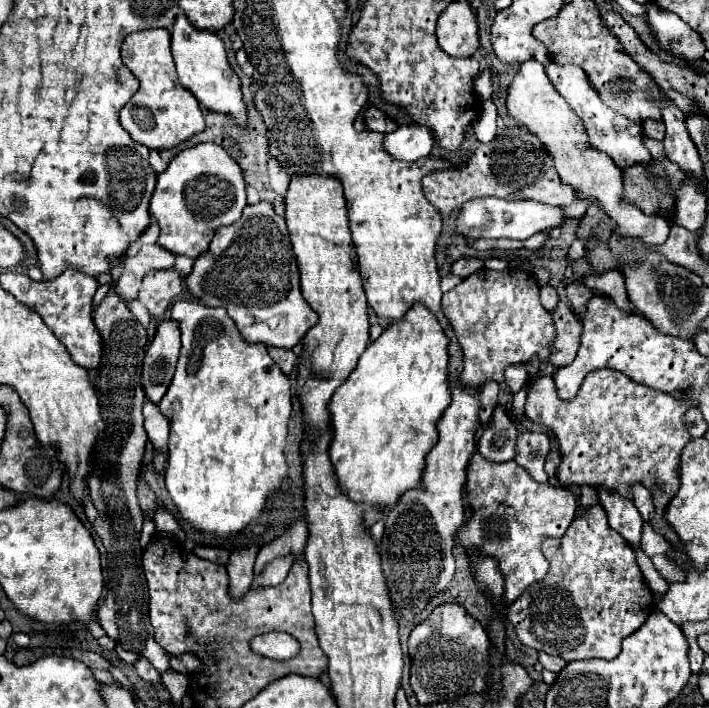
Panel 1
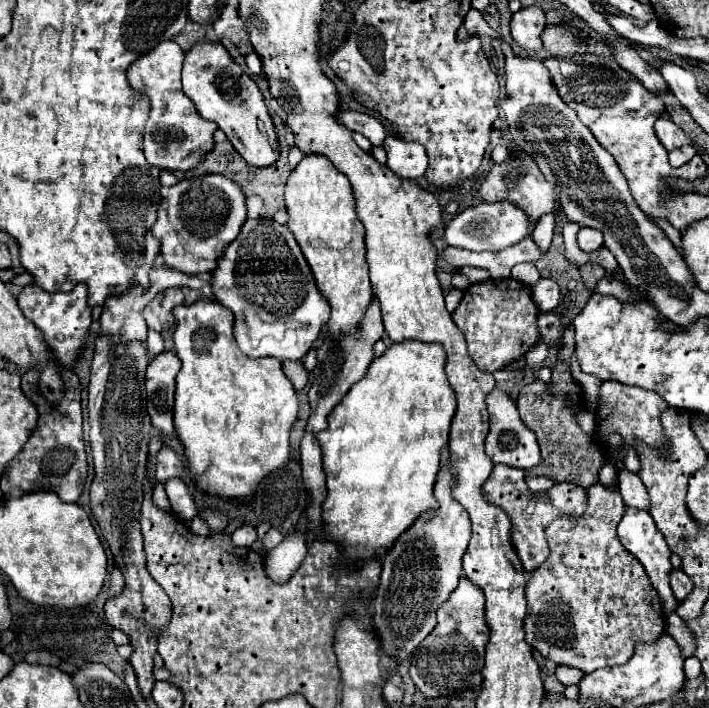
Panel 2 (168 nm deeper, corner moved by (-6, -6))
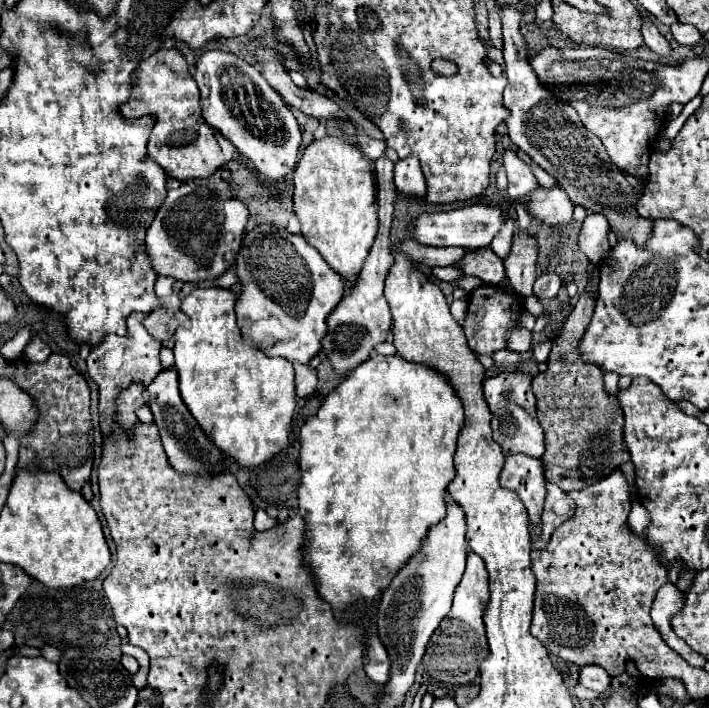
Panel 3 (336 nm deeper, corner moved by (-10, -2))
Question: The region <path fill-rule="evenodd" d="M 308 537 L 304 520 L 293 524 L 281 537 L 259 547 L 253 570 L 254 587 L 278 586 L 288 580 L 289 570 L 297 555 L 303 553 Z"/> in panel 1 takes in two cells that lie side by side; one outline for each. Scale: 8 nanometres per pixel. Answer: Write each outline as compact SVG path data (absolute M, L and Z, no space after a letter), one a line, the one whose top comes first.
M301 520L287 529L281 537L265 542L263 546L259 547L258 555L256 555L253 567L255 575L260 574L275 558L297 557L297 555L302 554L307 537L308 528L306 522Z
M292 556L275 558L260 574L255 575L254 587L278 586L282 581L288 580L289 570L294 560L295 557Z

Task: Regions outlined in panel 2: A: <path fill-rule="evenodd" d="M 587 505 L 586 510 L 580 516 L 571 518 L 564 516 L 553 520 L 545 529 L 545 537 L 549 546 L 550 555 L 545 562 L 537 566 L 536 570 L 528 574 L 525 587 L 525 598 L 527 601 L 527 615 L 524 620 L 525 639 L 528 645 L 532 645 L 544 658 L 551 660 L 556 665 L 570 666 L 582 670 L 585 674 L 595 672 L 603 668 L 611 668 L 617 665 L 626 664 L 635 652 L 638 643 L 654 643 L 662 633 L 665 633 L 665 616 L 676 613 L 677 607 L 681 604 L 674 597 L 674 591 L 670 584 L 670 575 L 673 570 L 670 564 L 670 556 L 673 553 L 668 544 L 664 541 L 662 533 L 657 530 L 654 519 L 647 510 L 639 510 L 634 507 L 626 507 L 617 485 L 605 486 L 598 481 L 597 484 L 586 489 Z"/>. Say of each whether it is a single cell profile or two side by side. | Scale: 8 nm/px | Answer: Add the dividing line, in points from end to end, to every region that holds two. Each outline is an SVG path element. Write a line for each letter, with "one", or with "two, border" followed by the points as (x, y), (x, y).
A: two, border (626, 507), (616, 526), (617, 538), (643, 567), (665, 615)

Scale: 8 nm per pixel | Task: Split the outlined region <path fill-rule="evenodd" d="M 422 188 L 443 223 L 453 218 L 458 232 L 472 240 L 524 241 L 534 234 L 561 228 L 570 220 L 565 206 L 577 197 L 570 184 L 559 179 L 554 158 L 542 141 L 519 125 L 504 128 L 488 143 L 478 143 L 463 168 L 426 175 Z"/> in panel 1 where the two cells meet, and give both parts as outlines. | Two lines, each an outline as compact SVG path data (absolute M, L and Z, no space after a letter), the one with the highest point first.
M523 126L507 127L488 143L478 143L467 157L463 168L432 172L422 180L428 202L440 213L443 223L452 220L462 205L480 197L506 201L535 200L543 204L568 206L577 197L570 184L562 182L553 156L543 143Z
M480 197L462 205L454 221L458 232L466 239L514 239L527 240L537 233L547 233L553 228L561 228L570 220L565 207L543 204L535 200L506 201L496 197Z

